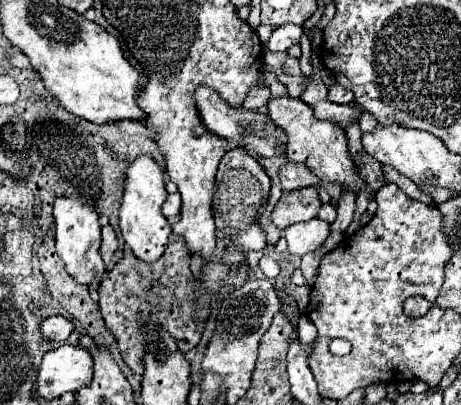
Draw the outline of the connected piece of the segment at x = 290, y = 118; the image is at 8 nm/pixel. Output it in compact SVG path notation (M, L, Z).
M288 95L268 101L268 111L270 111L270 119L288 133L286 155L290 161L308 165L322 181L338 183L340 187L348 187L360 193L360 189L364 187L364 181L354 171L354 163L348 153L348 141L346 141L344 131L336 129L336 125L328 125L326 121L318 121L316 117L312 117L312 109L308 109L308 105Z

